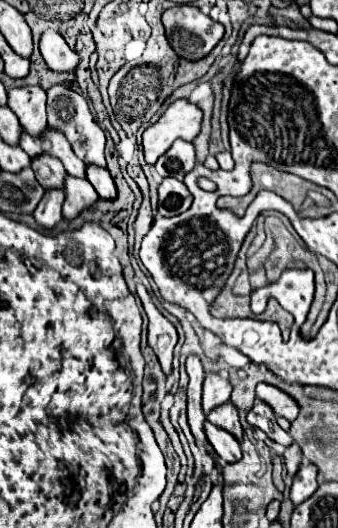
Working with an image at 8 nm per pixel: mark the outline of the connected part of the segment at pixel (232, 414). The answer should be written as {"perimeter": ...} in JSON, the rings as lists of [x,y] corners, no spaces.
{"perimeter":[[[232,403],[220,405],[220,409],[212,409],[212,413],[206,415],[206,419],[222,429],[228,429],[236,439],[242,439],[242,425],[238,421],[238,409]]]}

